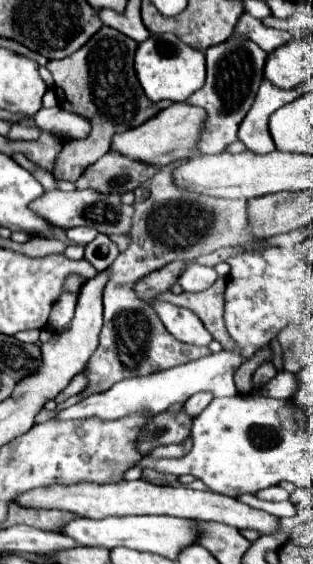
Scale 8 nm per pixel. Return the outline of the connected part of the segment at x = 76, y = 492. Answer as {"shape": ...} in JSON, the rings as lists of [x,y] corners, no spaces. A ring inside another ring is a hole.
{"shape":[[[132,480],[132,482],[120,482],[120,484],[74,484],[74,486],[48,486],[48,488],[34,488],[30,492],[24,492],[16,500],[24,508],[58,508],[58,510],[70,510],[74,514],[80,514],[84,518],[106,518],[106,516],[136,516],[136,514],[168,514],[168,516],[180,516],[180,518],[192,518],[192,520],[204,520],[204,522],[222,522],[228,526],[234,526],[238,530],[252,528],[260,534],[274,534],[278,530],[278,518],[272,514],[266,514],[262,510],[254,510],[236,498],[214,494],[210,490],[190,490],[184,486],[156,486],[146,480]]]}

